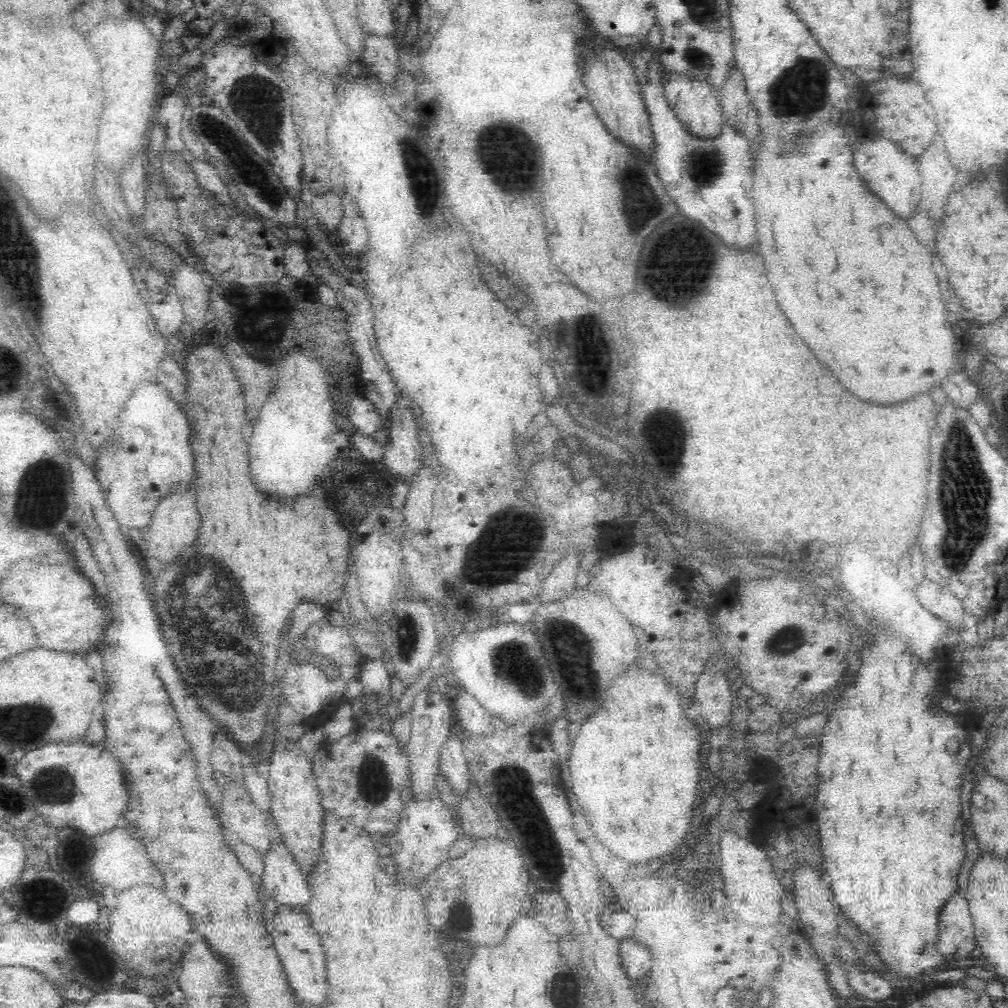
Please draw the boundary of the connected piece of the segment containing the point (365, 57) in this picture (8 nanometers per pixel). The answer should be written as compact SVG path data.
M364 32L358 66L360 62L366 64L368 68L372 68L372 74L382 83L387 83L399 69L399 55L395 37Z

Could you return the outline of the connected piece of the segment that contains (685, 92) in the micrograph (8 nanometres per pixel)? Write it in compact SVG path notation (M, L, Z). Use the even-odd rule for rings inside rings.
M676 74L666 77L663 89L666 93L666 100L676 113L676 117L686 123L686 129L692 135L713 137L721 131L724 118L719 103L719 95L710 81L691 78L691 76L685 76L685 74Z

